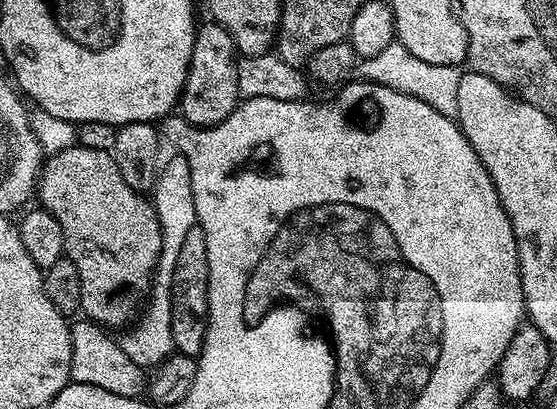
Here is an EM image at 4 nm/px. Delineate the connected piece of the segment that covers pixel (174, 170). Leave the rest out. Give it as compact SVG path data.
M176 152L173 155L169 162L167 159L161 165L155 187L150 194L156 208L158 224L162 228L162 252L158 256L156 271L152 273L152 289L148 292L142 313L127 331L129 334L119 339L126 356L141 368L155 368L174 352L174 332L170 332L174 264L178 264L178 251L186 240L186 232L190 232L190 228L198 224L194 208L194 188L190 188L190 164L183 154Z

